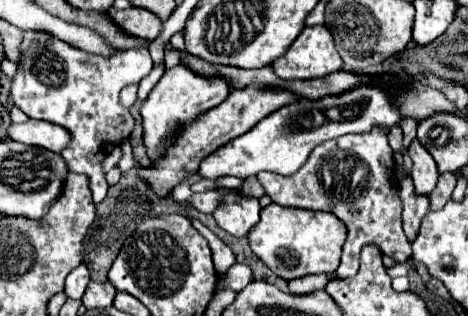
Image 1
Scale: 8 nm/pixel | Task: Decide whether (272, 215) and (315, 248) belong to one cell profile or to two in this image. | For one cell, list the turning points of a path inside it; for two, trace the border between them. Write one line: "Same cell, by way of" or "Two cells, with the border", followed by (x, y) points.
Same cell, by way of (313, 244)

